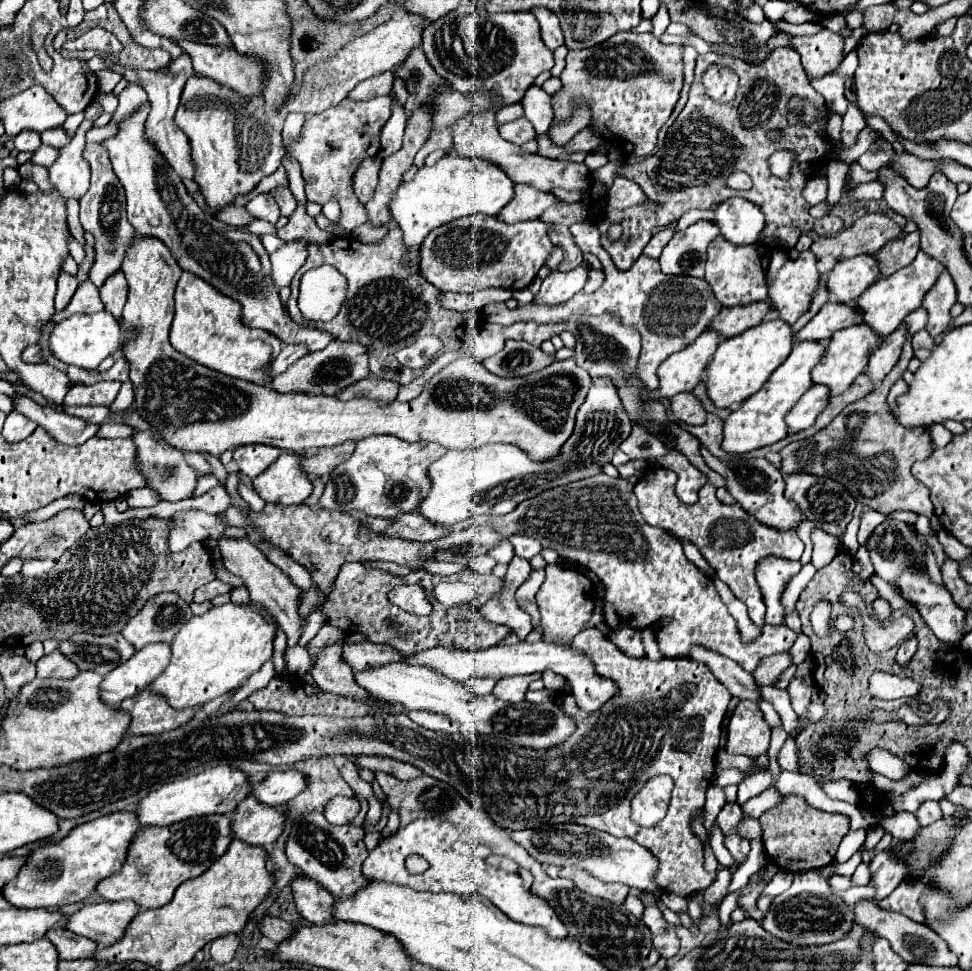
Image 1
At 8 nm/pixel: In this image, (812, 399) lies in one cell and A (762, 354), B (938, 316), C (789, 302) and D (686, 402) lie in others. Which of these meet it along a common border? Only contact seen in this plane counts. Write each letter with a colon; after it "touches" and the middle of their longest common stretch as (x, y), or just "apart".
A: apart
B: apart
C: apart
D: apart

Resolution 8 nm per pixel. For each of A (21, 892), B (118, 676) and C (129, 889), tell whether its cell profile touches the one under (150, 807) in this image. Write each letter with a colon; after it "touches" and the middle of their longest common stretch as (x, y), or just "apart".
A: touches (137, 818)
B: apart
C: touches (186, 819)

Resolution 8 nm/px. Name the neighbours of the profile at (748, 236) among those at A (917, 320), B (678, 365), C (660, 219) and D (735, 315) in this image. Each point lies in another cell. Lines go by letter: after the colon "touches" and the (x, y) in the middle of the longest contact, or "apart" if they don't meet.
A: apart
B: apart
C: touches (749, 201)
D: apart

